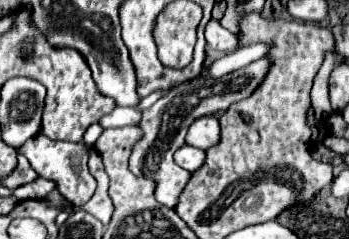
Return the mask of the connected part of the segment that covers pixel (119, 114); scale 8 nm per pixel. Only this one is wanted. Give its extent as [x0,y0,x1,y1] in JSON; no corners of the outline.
[99,108,139,128]

